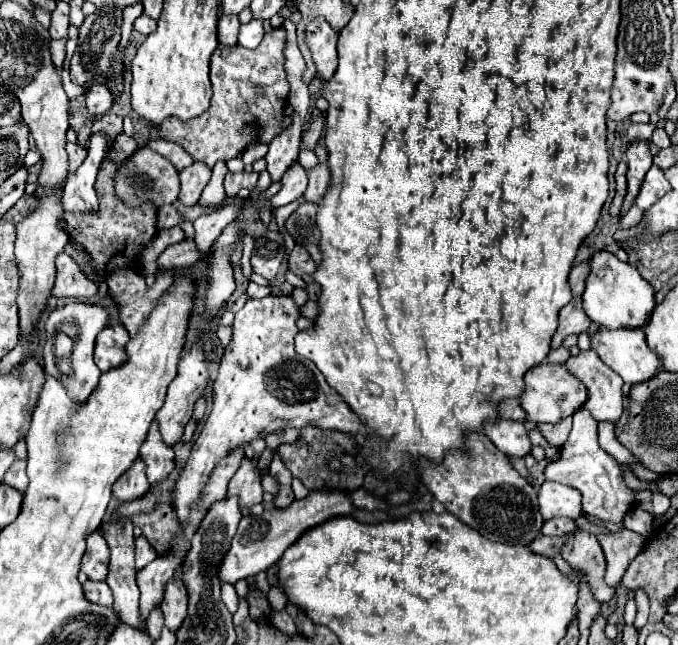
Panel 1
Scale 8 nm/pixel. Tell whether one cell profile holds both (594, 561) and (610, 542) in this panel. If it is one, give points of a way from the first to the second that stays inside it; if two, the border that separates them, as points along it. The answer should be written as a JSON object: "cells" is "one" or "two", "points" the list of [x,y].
{"cells":"two","points":[[597,536],[599,544],[601,545],[601,548],[603,549],[606,558],[606,574],[604,579],[605,582],[612,587]]}

